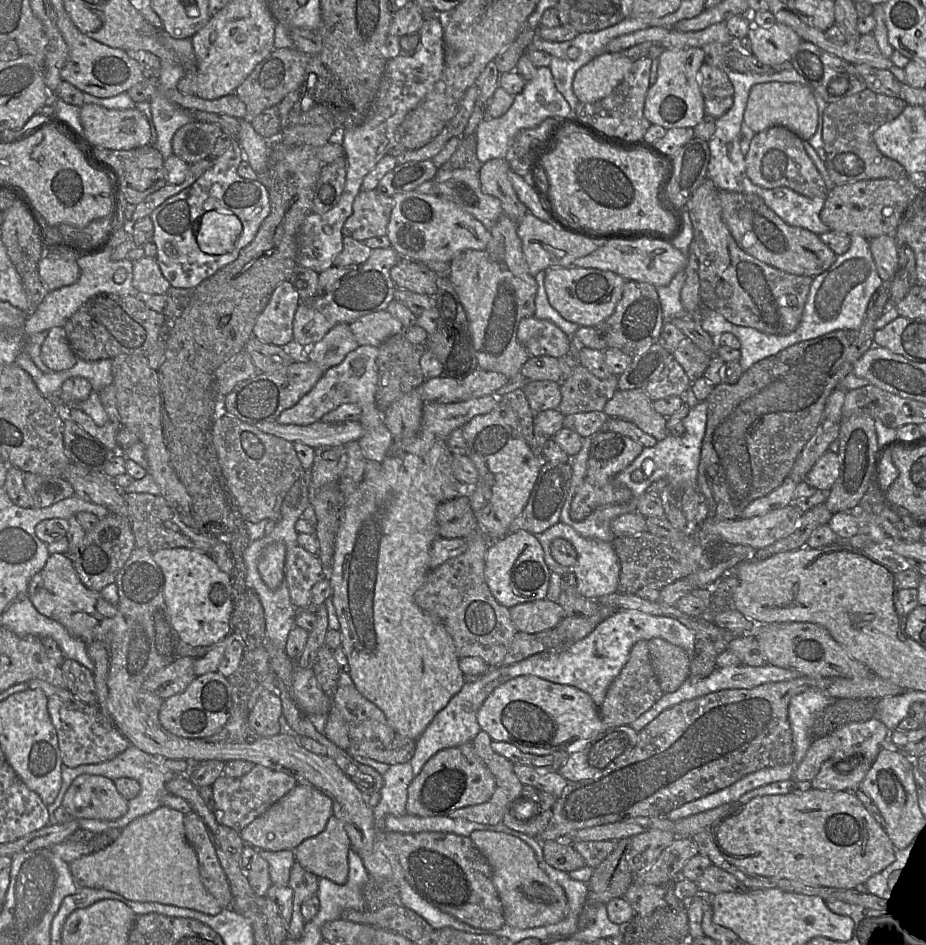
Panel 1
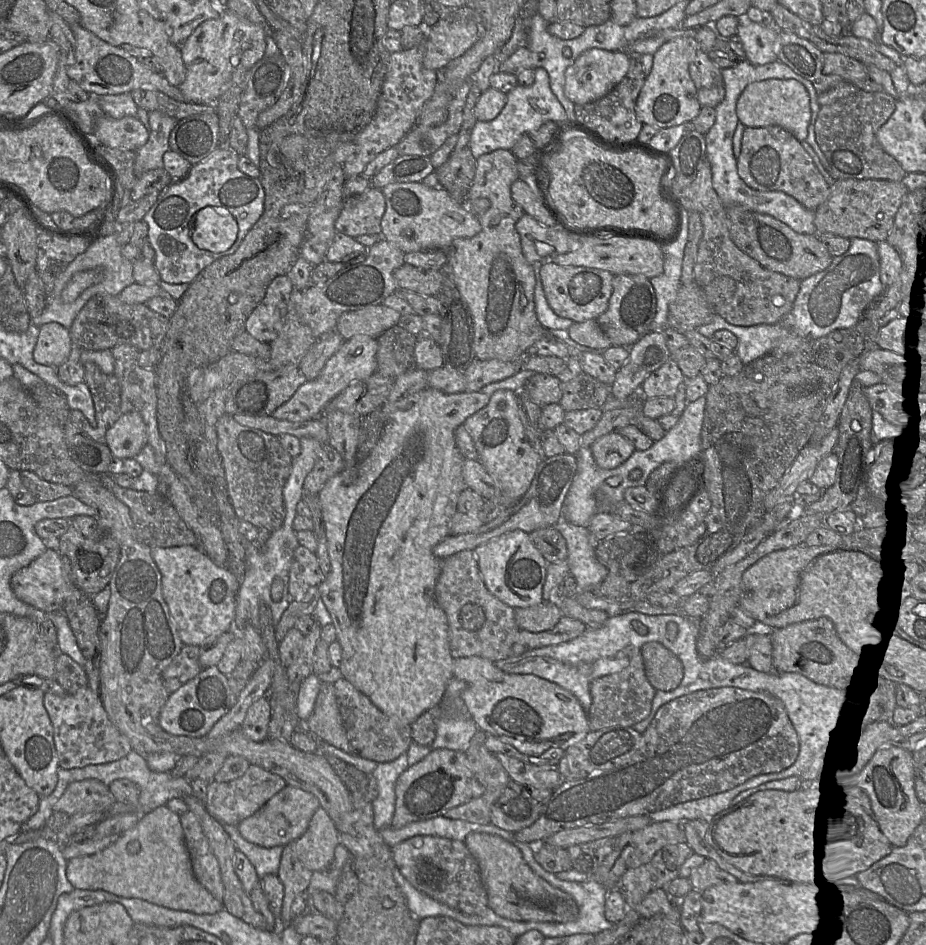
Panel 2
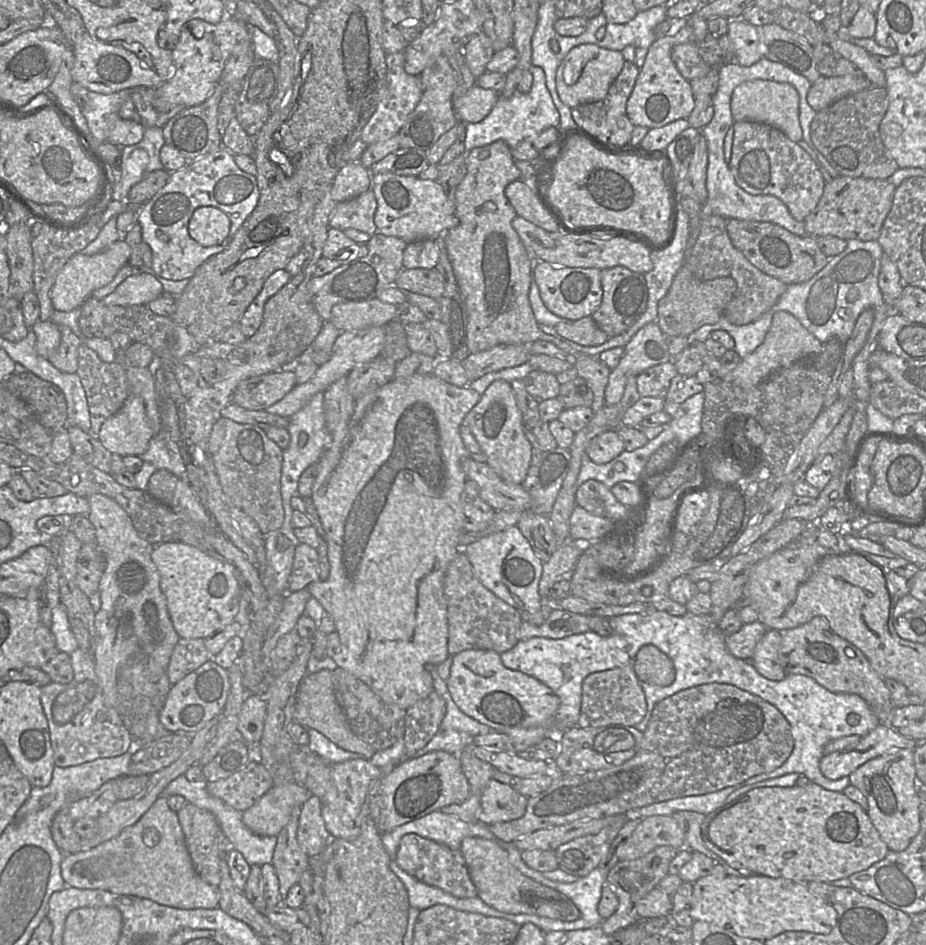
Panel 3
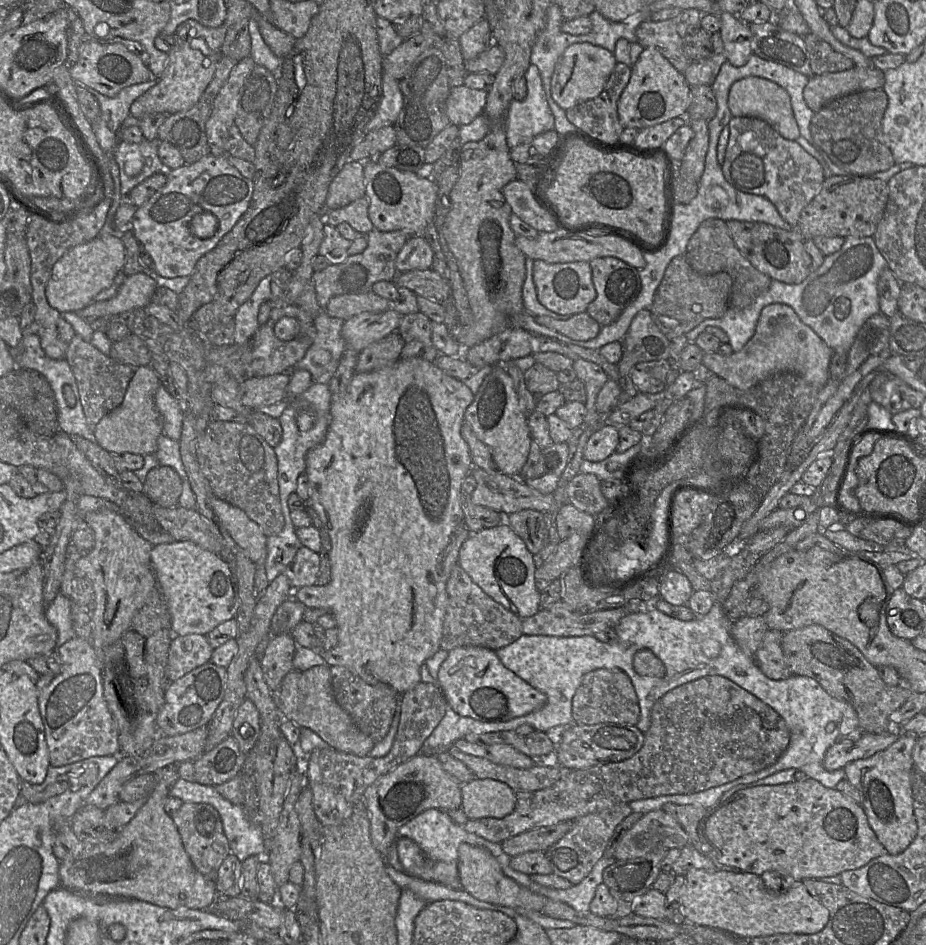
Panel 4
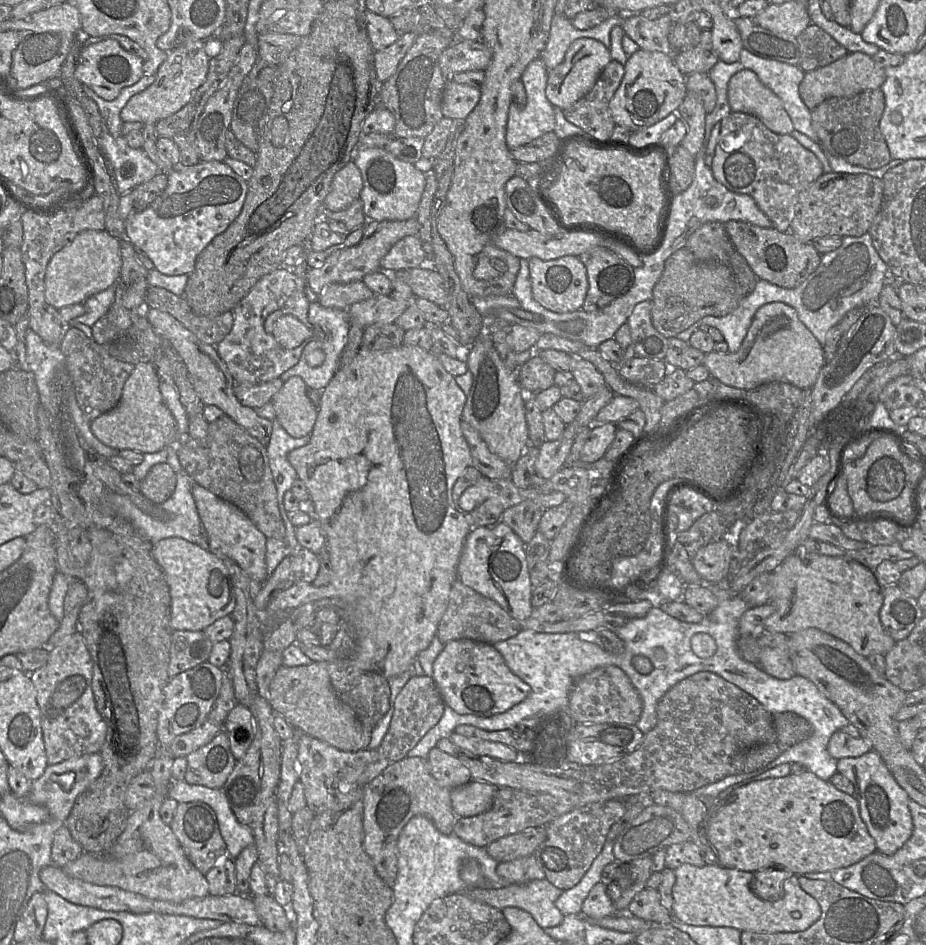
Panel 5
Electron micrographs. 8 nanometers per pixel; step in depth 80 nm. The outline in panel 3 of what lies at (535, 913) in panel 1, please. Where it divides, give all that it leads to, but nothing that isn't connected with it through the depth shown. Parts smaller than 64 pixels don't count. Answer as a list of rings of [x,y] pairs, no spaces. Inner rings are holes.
[[[467,837],[459,850],[477,889],[477,897],[492,908],[508,914],[530,914],[561,921],[580,918],[580,912],[571,899],[523,875],[510,863],[508,853],[493,841]]]

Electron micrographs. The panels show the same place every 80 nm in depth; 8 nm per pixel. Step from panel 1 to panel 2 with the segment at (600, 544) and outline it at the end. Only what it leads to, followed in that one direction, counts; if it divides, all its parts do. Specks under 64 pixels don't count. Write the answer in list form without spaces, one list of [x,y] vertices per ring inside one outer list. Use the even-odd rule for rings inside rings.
[[[562,518],[553,526],[565,539],[569,573],[576,579],[580,592],[593,591],[607,576],[608,569],[596,558],[598,540],[581,526]]]

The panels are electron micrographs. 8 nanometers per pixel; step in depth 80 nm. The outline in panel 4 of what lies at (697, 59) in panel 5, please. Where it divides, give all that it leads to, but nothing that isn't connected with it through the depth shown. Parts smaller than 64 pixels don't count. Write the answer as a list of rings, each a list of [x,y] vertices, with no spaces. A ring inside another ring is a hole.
[[[719,32],[712,33],[711,42],[713,51],[709,58],[692,61],[684,76],[691,86],[709,85],[712,86],[723,63],[728,62],[724,52],[724,45]]]

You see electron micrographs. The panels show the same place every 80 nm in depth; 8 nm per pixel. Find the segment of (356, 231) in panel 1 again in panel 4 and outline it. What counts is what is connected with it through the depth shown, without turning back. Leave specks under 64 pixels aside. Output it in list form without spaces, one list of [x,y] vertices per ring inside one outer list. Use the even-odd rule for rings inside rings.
[[[366,195],[345,207],[324,210],[323,215],[325,222],[335,228],[341,223],[347,223],[363,235],[376,229],[369,218],[369,199]]]

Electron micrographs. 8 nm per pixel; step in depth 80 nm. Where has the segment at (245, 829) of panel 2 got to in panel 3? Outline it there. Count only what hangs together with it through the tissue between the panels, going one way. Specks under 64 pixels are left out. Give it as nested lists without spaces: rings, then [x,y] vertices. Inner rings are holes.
[[[297,783],[273,786],[243,813],[243,823],[260,836],[277,836],[287,825],[296,807],[313,794]]]

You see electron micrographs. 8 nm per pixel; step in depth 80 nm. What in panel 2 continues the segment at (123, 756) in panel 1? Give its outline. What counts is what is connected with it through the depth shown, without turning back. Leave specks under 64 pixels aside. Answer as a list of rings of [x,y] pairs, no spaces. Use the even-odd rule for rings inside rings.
[[[131,750],[125,757],[119,760],[103,764],[92,764],[73,769],[58,767],[57,775],[58,781],[54,791],[50,795],[40,798],[38,811],[23,824],[22,830],[39,830],[43,828],[53,813],[54,804],[63,795],[67,786],[74,781],[97,779],[109,786],[114,780],[126,778],[139,786],[140,795],[135,805],[116,802],[109,809],[107,815],[117,815],[128,811],[142,811],[147,814],[159,806],[166,805],[172,798],[184,799],[187,796],[194,796],[192,786],[186,777],[173,777],[170,772],[152,771],[147,765],[145,756],[135,750]]]

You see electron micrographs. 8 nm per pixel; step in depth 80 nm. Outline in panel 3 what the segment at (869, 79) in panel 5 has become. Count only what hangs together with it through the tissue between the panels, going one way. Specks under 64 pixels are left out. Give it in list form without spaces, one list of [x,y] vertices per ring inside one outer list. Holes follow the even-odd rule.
[[[821,75],[812,83],[807,94],[807,102],[816,112],[819,112],[837,100],[871,86],[866,77],[852,75],[826,77]]]

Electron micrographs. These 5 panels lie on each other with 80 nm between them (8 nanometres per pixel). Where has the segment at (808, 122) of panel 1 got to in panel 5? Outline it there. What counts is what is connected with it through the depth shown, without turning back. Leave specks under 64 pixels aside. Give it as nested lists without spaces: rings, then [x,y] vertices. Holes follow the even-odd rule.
[[[749,69],[731,77],[728,102],[732,112],[755,115],[776,134],[792,134],[795,130],[782,100]]]

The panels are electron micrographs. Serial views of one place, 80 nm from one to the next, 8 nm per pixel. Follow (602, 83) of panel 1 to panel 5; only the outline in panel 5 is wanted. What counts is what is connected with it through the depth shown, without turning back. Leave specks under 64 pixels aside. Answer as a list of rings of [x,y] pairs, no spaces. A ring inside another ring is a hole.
[[[579,38],[575,40],[561,61],[549,71],[546,85],[546,97],[556,107],[566,109],[587,95],[594,87],[606,65],[612,60],[609,49],[599,40]]]

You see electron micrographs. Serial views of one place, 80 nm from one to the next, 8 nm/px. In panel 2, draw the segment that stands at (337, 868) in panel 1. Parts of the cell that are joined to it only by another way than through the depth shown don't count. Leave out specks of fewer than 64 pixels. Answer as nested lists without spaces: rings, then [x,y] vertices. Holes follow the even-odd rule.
[[[319,807],[314,813],[306,832],[295,843],[295,852],[303,865],[310,871],[324,871],[329,868],[334,860],[335,849],[340,844],[339,831],[332,818],[323,807]]]

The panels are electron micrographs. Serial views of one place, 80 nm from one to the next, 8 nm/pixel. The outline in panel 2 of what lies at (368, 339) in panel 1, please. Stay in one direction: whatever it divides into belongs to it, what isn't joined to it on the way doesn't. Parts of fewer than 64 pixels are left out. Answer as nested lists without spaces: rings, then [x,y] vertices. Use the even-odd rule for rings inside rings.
[[[384,304],[369,305],[355,311],[342,313],[336,323],[337,331],[344,340],[350,339],[355,335],[367,335],[378,338],[384,331],[399,323],[401,314],[396,310],[385,306]]]

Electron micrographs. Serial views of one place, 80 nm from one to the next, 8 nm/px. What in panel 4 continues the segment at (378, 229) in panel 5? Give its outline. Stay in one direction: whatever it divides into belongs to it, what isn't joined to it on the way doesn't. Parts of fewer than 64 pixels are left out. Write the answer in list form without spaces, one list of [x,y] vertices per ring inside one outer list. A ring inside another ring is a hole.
[[[373,229],[366,235],[366,249],[356,255],[348,255],[338,263],[332,263],[322,271],[313,273],[313,284],[316,300],[321,311],[325,311],[329,300],[342,294],[360,294],[371,290],[374,283],[379,281],[395,281],[398,271],[395,261],[398,253],[410,236],[402,231],[382,232]]]

